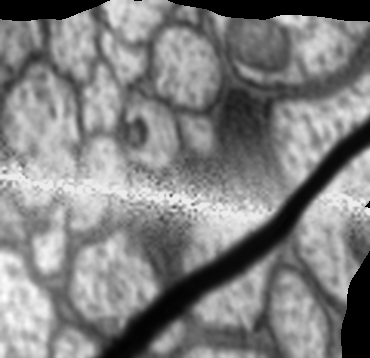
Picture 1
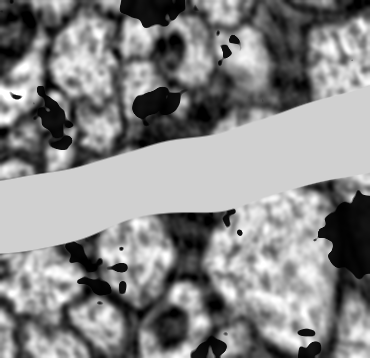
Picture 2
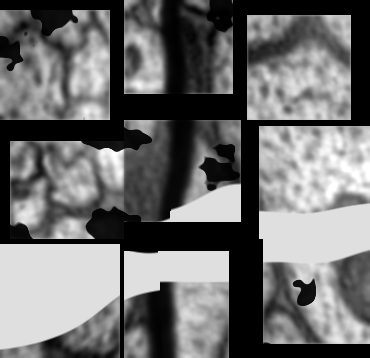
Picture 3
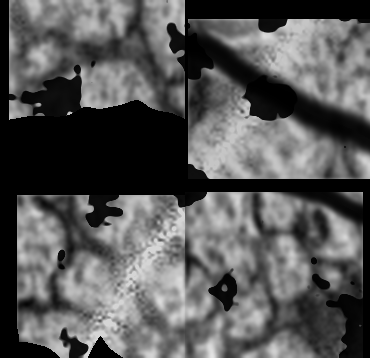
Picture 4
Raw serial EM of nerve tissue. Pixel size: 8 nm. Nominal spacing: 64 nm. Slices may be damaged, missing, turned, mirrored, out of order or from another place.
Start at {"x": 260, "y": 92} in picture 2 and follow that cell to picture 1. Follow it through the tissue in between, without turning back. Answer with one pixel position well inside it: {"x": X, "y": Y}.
{"x": 198, "y": 133}

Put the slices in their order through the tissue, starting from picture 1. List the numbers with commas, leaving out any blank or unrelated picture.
1, 3, 4, 2

